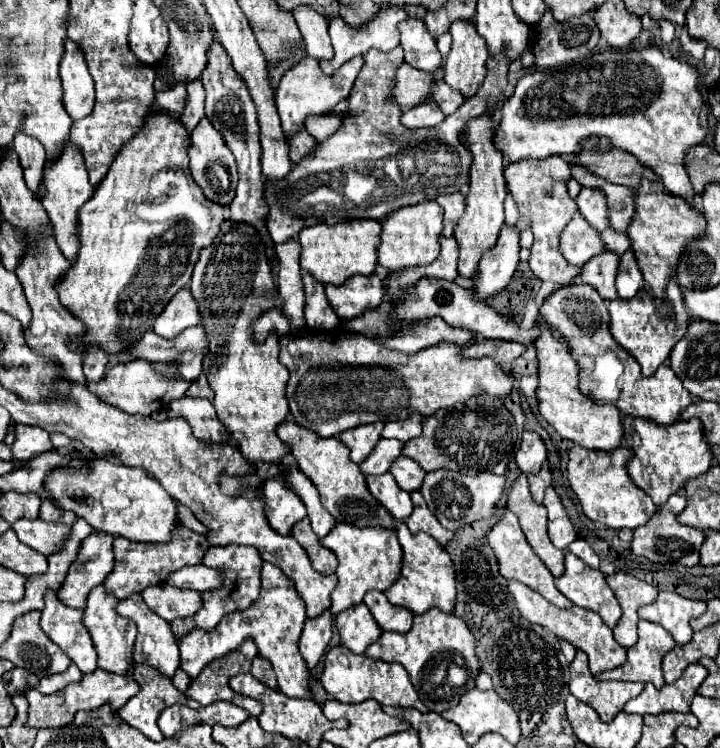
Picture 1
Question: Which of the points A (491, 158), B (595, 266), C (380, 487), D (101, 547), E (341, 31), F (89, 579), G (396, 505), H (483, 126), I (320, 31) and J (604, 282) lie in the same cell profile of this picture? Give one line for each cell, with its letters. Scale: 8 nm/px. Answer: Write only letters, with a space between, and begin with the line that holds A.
A H
B J
C G
D F
E
I

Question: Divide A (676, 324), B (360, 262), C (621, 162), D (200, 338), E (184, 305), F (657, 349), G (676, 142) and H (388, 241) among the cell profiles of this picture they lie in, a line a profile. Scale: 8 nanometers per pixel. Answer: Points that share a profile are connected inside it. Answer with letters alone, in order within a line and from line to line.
A F
B
C
D
E
G
H

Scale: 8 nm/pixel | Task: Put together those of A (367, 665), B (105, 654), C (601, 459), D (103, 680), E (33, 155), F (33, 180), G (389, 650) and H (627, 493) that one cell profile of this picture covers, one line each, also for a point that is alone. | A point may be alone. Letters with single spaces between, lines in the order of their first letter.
A
B
C H
D
E F
G

